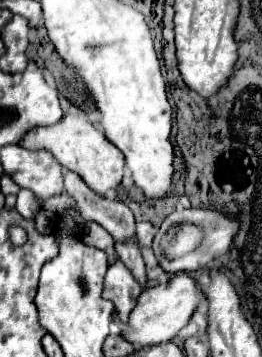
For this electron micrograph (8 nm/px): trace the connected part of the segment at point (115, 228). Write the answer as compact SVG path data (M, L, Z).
M64 169L64 187L76 201L76 211L88 221L102 225L114 241L136 241L136 221L132 211L118 199L100 197L72 171Z

